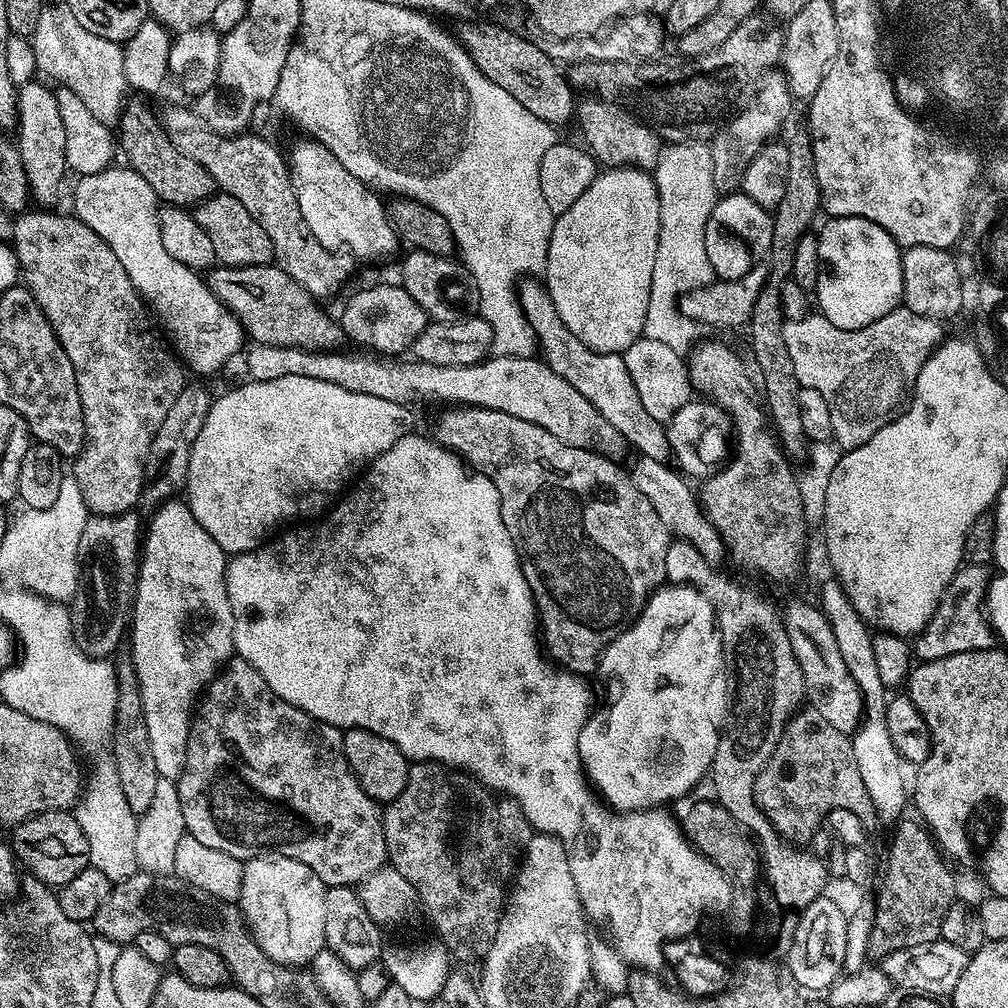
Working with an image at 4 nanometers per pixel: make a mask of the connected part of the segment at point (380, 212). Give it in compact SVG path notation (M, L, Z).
M300 138L292 153L287 153L286 163L298 210L310 234L314 234L326 250L344 252L347 249L357 261L376 260L395 250L398 237L388 221L385 203L380 202L381 197L367 184L354 178L354 174L350 174L350 170L346 170L330 150L326 150L326 146L311 138Z

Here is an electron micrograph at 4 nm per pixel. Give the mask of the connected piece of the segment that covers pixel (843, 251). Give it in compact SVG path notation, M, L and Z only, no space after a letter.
M834 216L825 219L824 229L818 232L818 258L820 277L814 289L814 300L819 315L825 316L842 330L858 330L878 322L895 308L901 307L904 299L902 280L902 248L882 226L858 216Z

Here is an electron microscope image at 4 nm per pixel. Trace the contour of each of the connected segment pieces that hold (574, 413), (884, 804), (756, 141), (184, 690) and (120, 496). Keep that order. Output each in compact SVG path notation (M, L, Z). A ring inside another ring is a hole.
M256 344L248 352L248 376L254 380L269 380L270 378L286 378L301 376L314 378L322 382L334 382L334 386L342 386L346 390L354 390L354 394L370 394L374 398L386 398L390 402L411 405L412 400L445 400L448 406L471 406L473 408L489 408L506 414L514 414L514 418L522 418L526 422L534 422L542 426L542 430L550 430L554 438L572 444L575 448L587 448L601 454L616 454L626 448L626 441L602 416L600 411L566 378L554 374L543 359L530 356L498 356L489 355L479 364L470 366L434 366L430 362L422 362L415 358L385 358L379 354L369 354L364 350L356 353L345 350L329 350L326 352L311 352L305 348L290 346L274 346L273 344Z
M829 578L820 588L819 607L828 619L830 630L834 632L834 642L838 644L838 654L846 666L864 699L864 711L855 732L851 733L854 746L854 758L858 762L858 774L862 774L862 783L866 785L866 794L870 794L875 815L884 820L896 822L905 815L904 807L910 804L910 780L904 777L906 761L894 746L888 733L888 723L884 717L886 711L886 689L878 669L874 667L873 633L869 625L854 610L846 590L842 590L840 581Z
M773 70L764 77L751 99L711 137L714 186L717 193L727 194L741 187L744 172L750 166L751 160L777 135L775 132L783 126L784 119L792 112L792 104L794 105L794 97L788 88L787 76Z
M168 498L153 512L156 513L149 524L147 521L142 536L140 572L136 576L136 595L130 613L130 659L138 674L144 725L146 734L150 734L154 766L158 766L161 780L177 781L186 766L186 742L192 729L194 709L217 672L233 655L232 634L236 631L238 616L226 590L226 554L222 546L218 546L202 526L198 526L198 518L194 518L187 503L180 498Z
M25 210L13 219L14 234L10 243L16 254L16 263L22 269L23 283L43 310L44 317L52 324L52 329L56 332L62 350L66 350L66 358L70 358L70 366L74 366L74 378L78 382L78 394L82 398L85 434L84 449L74 460L74 464L76 464L74 479L78 482L78 490L82 490L82 498L86 502L89 513L98 516L117 516L123 512L133 511L137 507L135 504L141 503L144 490L144 463L148 461L150 442L154 438L154 434L158 434L158 426L162 426L162 418L166 418L166 410L170 410L174 398L178 398L178 394L184 389L186 383L185 369L182 367L181 361L169 351L165 341L158 335L157 329L150 319L149 309L131 284L129 275L123 270L122 263L118 262L118 257L110 246L94 230L90 230L72 214L59 216L56 210L32 211Z

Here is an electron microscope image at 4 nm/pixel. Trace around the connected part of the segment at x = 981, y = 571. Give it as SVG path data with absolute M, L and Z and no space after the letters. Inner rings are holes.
M965 563L956 571L930 622L915 637L914 656L917 661L937 660L950 654L962 654L966 650L982 650L993 643L994 633L986 615L989 579L990 568L987 564Z

